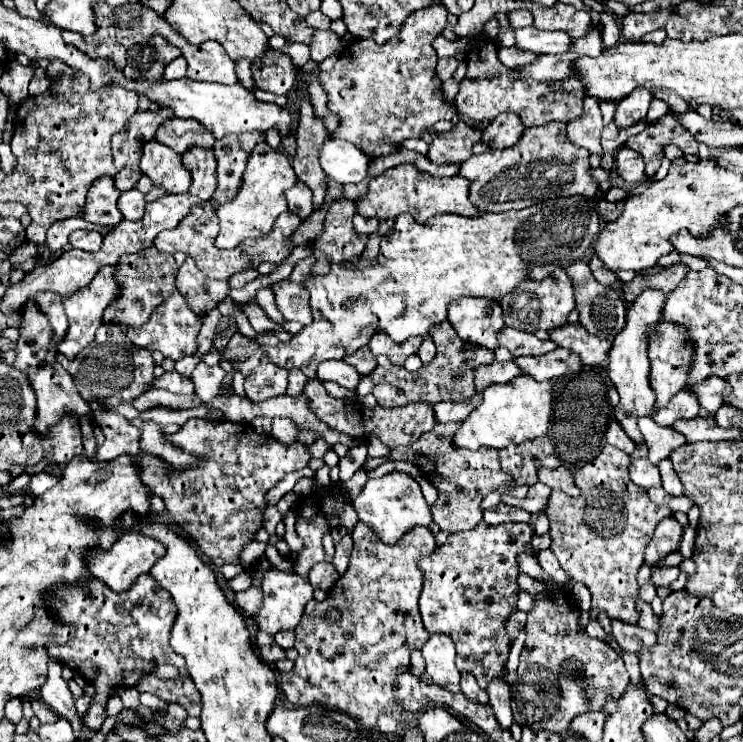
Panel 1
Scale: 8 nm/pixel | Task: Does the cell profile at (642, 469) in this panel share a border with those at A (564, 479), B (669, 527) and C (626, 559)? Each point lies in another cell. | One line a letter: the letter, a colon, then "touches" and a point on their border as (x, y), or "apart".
A: apart
B: apart
C: touches (630, 475)

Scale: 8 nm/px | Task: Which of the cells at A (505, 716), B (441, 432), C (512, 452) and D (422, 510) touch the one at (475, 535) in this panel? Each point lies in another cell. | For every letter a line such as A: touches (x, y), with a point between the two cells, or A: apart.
A: touches (493, 679)
B: touches (467, 529)
C: apart
D: apart

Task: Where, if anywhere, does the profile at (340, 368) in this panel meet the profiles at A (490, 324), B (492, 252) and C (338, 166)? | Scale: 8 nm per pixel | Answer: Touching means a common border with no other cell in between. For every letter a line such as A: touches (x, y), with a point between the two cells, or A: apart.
A: apart
B: touches (323, 361)
C: apart

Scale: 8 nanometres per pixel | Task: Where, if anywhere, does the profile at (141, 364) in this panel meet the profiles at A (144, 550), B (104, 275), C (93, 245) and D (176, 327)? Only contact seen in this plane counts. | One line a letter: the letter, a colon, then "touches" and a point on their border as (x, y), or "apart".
A: apart
B: touches (83, 348)
C: apart
D: touches (133, 343)

